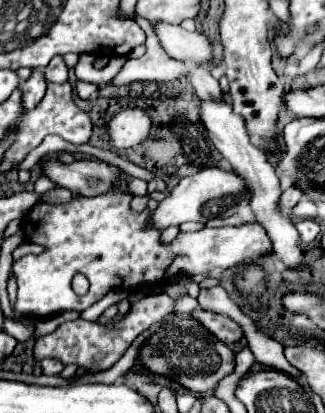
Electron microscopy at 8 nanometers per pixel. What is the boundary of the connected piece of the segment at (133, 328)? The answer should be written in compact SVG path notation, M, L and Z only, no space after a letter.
M159 293L159 295L149 295L143 301L135 303L131 307L131 311L127 313L127 317L115 325L103 325L103 323L93 323L93 321L69 321L63 323L61 327L57 327L53 333L43 335L35 341L35 359L43 359L43 357L57 357L64 365L79 365L85 367L85 371L89 375L101 373L105 369L109 369L115 361L119 361L119 357L127 351L127 347L133 343L133 339L143 333L145 329L149 329L153 323L161 321L167 313L171 311L181 311L181 313L191 313L195 311L197 301L191 297L183 297L177 303L173 299L169 299L167 295Z

